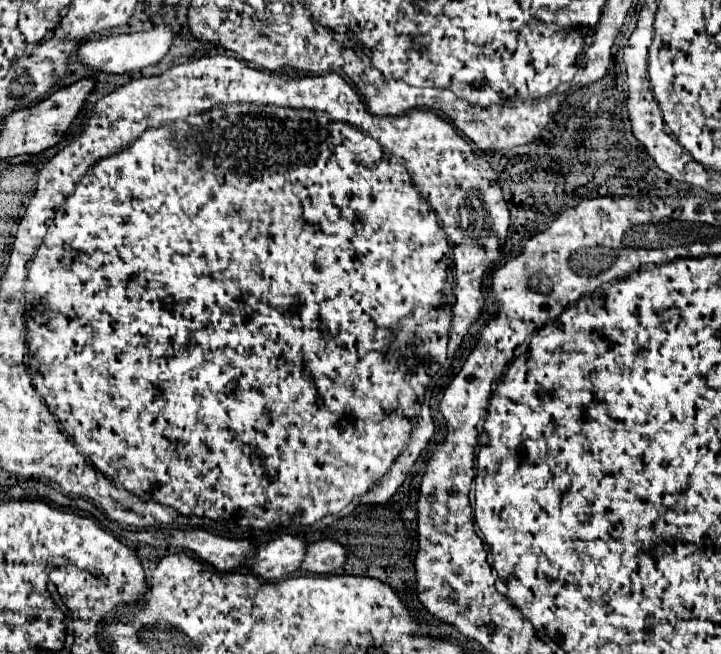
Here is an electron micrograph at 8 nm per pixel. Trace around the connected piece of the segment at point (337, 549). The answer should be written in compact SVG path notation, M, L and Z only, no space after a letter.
M320 539L306 547L306 557L300 565L300 571L314 573L314 575L328 575L334 569L342 567L346 561L346 549L332 541L332 539Z

